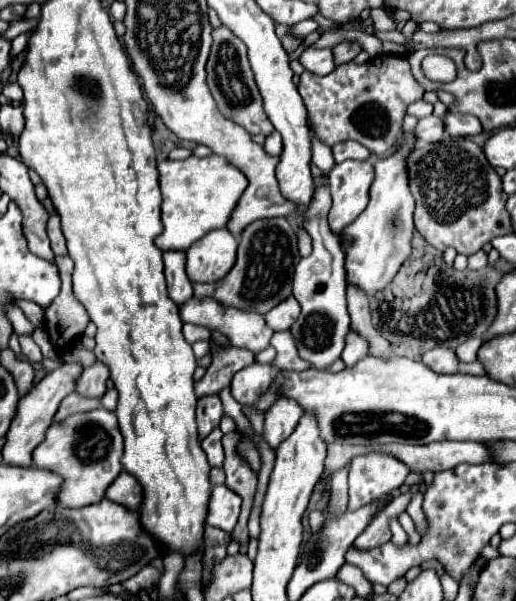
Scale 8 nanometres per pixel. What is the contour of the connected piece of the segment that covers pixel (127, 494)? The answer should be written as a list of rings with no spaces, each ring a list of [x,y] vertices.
[[[121,472],[117,480],[113,480],[113,484],[105,490],[105,498],[135,512],[141,504],[141,488],[131,474]]]

